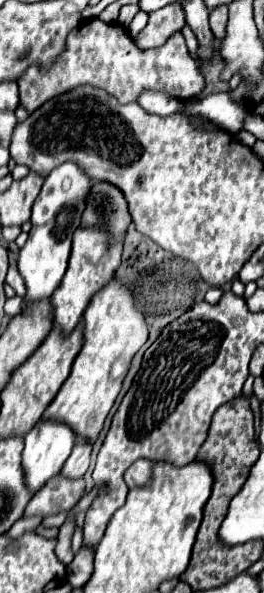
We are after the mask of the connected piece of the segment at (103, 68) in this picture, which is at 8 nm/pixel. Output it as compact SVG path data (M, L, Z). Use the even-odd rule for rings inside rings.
M95 18L71 30L71 34L67 36L67 46L55 66L33 66L31 70L23 72L23 76L17 80L19 104L25 106L27 112L33 112L43 102L83 84L103 88L119 102L129 104L135 102L143 90L165 92L185 102L201 94L205 80L197 70L195 60L189 56L181 32L175 32L161 48L139 50L119 24L105 24Z

